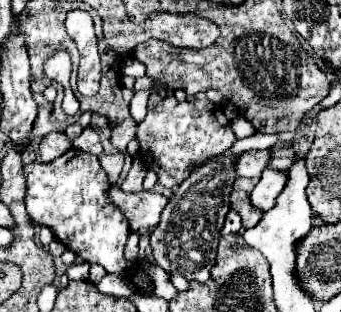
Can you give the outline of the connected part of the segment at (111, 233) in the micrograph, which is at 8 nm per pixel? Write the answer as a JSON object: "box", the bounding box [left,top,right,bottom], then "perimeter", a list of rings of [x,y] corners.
{"box":[23,148,129,274],"perimeter":[[[69,148],[53,162],[26,164],[23,172],[27,188],[24,204],[35,224],[49,226],[69,250],[89,264],[99,264],[109,274],[125,270],[123,248],[129,236],[129,224],[125,222],[125,216],[105,198],[111,184],[97,156]]]}

